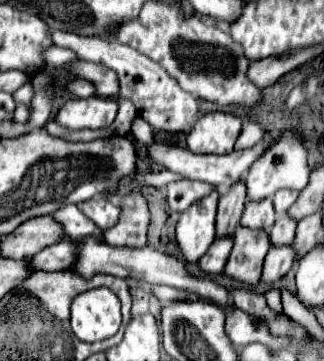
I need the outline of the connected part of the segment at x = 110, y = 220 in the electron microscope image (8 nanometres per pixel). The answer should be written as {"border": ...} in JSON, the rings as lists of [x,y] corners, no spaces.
{"border":[[[92,198],[92,200],[86,200],[86,202],[80,202],[78,204],[80,212],[86,214],[98,228],[106,230],[110,226],[114,226],[118,222],[118,212],[120,208],[114,206],[112,202],[104,200],[104,198]]]}

